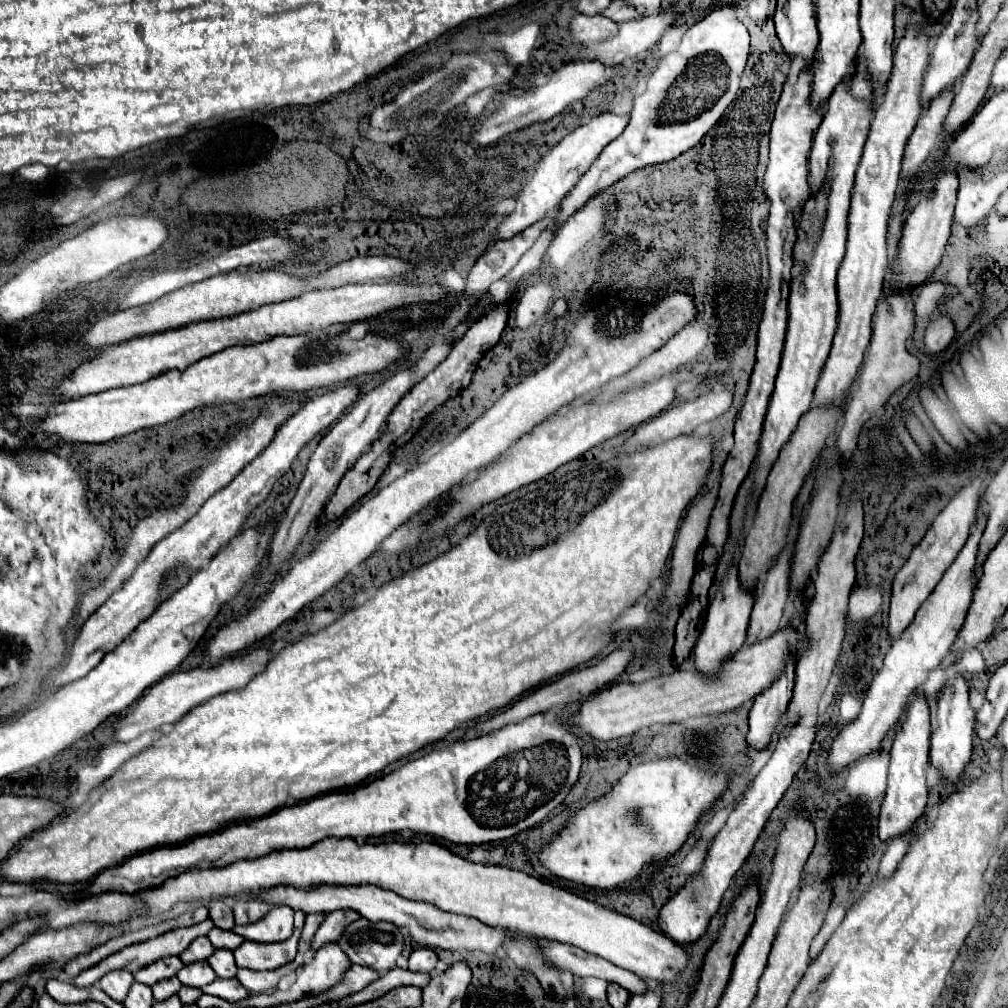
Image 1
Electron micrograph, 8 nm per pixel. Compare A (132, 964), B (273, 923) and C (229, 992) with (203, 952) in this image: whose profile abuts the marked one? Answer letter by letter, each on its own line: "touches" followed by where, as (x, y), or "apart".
A: touches (191, 942)
B: apart
C: apart

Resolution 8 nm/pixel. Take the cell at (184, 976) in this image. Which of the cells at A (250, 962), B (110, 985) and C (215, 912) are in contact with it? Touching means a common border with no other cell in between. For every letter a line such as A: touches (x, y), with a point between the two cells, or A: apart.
A: apart
B: apart
C: apart

